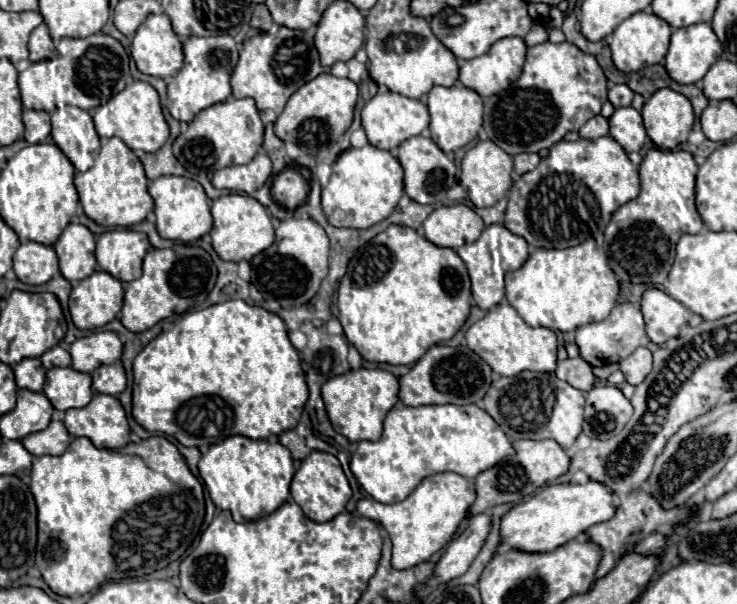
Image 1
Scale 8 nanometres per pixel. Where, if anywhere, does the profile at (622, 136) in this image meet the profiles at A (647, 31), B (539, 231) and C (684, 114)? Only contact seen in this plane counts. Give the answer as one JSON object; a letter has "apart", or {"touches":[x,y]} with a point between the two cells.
{"A":"apart","B":{"touches":[618,143]},"C":{"touches":[644,125]}}

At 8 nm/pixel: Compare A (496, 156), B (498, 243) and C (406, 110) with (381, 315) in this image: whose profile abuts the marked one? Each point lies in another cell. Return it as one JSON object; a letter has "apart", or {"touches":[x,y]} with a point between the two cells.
{"A":"apart","B":{"touches":[468,275]},"C":"apart"}

